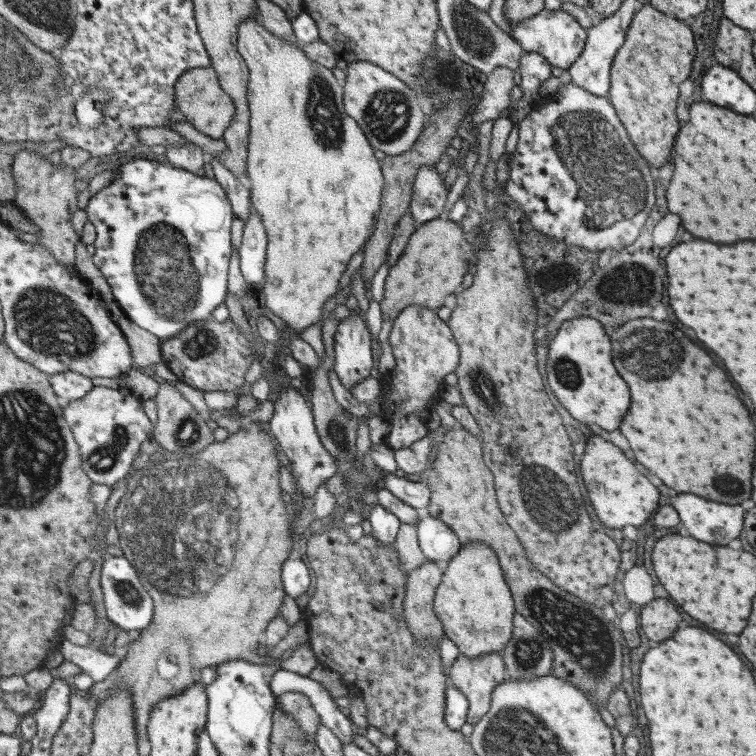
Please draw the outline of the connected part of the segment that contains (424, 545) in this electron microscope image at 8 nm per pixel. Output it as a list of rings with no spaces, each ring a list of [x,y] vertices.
[[[423,511],[417,526],[419,544],[427,561],[446,567],[461,552],[458,534],[443,520]]]

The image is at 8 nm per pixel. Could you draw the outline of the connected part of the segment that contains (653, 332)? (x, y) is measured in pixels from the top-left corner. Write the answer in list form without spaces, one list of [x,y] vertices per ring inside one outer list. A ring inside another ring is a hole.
[[[645,318],[628,320],[612,332],[613,348],[617,348],[617,372],[629,380],[629,392],[633,392],[633,408],[629,408],[629,416],[625,416],[625,424],[619,430],[635,460],[675,492],[689,492],[723,504],[749,500],[751,462],[755,454],[753,422],[723,370],[687,336],[673,336],[673,330],[665,322]]]

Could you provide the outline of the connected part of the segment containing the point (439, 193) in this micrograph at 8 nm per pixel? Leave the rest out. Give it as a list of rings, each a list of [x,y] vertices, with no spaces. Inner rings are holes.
[[[424,166],[419,169],[414,182],[410,211],[418,224],[439,219],[445,208],[449,188],[437,168]]]

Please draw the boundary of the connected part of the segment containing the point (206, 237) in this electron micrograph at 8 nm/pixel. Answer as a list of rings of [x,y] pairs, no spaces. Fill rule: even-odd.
[[[139,159],[129,161],[119,167],[120,177],[110,184],[108,188],[100,190],[92,196],[89,206],[85,208],[88,220],[95,226],[96,240],[94,241],[94,263],[97,268],[105,275],[105,279],[111,286],[116,301],[123,307],[127,316],[134,320],[145,330],[156,334],[161,340],[171,339],[185,330],[190,324],[203,322],[207,319],[213,319],[211,314],[213,310],[223,304],[227,299],[229,290],[229,273],[232,262],[233,242],[231,242],[231,226],[233,226],[234,208],[232,201],[228,197],[225,188],[215,178],[199,176],[194,172],[177,168],[171,163],[156,162],[150,159]]]

